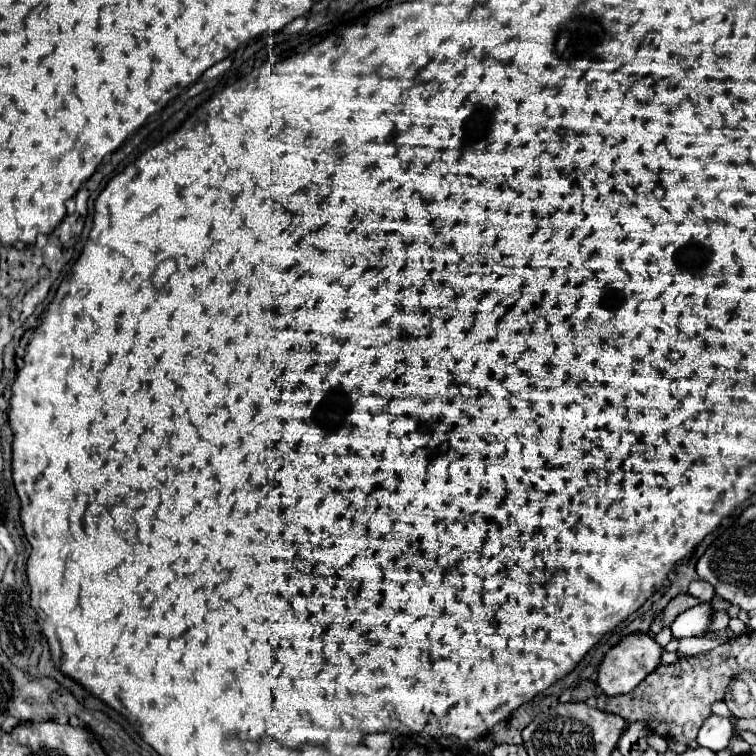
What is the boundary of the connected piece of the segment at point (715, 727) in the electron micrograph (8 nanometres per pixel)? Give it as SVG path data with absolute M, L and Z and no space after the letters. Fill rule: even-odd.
M711 715L703 723L703 727L699 729L697 743L701 747L713 749L713 751L721 751L721 749L727 747L731 735L733 735L733 723L731 723L731 719L725 719L725 717L719 717L719 715Z

